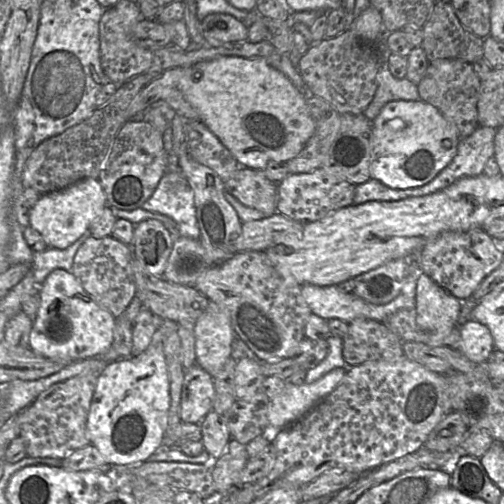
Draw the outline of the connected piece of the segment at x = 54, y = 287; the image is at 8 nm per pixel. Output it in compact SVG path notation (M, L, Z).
M53 270L38 287L38 297L39 308L29 335L29 348L36 355L69 365L112 348L116 318L92 299L71 272Z

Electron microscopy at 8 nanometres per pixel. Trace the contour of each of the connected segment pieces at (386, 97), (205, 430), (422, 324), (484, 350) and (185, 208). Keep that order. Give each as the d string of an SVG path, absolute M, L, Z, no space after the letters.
M387 48L383 54L380 54L377 89L372 101L363 111L364 115L371 121L380 113L382 107L392 100L417 100L420 98L417 85L406 76L397 78L391 73L387 63L388 54Z
M212 409L199 423L202 430L204 450L214 459L218 459L226 450L231 435L225 417Z
M420 275L416 285L415 312L416 323L421 329L450 333L459 326L462 304L428 275Z
M468 319L460 326L460 350L471 361L485 363L495 349L493 336L487 326Z
M166 170L155 191L141 208L172 218L180 236L200 239L194 192L181 170Z

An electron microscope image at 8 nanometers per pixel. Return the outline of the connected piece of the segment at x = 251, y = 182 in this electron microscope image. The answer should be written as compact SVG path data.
M239 166L224 181L224 189L243 205L257 209L266 216L272 216L278 212L278 184L268 179L262 170Z

